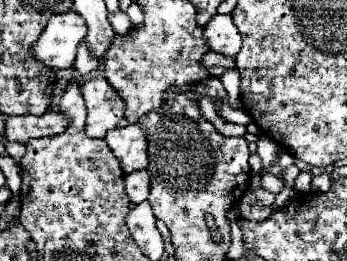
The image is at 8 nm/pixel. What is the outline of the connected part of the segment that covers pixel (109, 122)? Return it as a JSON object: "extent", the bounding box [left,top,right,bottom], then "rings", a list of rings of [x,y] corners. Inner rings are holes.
{"extent":[81,78,125,138],"rings":[[[93,78],[81,86],[87,106],[87,134],[91,138],[105,138],[107,130],[117,128],[125,114],[125,104],[105,78]]]}

